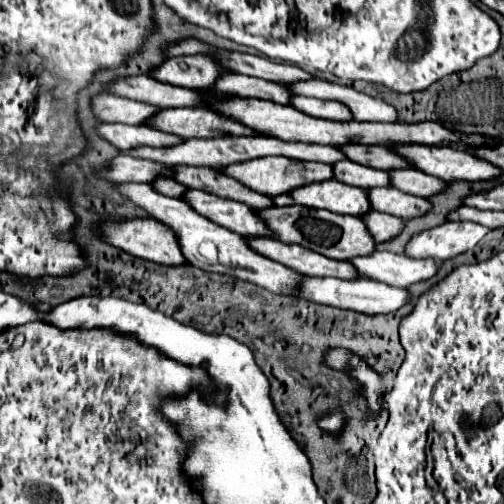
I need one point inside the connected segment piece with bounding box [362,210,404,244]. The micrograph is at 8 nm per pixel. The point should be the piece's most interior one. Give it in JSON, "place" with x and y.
{"place":[382,226]}

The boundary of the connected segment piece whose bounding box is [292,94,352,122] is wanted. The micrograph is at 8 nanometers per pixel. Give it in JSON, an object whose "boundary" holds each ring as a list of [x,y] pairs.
{"boundary":[[[292,96],[292,106],[312,118],[324,118],[324,120],[352,120],[352,112],[340,104],[330,100],[318,100],[318,98],[306,98],[306,96]]]}

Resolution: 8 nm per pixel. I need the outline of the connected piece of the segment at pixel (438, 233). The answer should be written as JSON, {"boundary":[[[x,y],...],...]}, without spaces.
{"boundary":[[[444,222],[414,234],[408,240],[404,254],[410,258],[448,260],[474,248],[488,232],[490,228],[474,222]]]}

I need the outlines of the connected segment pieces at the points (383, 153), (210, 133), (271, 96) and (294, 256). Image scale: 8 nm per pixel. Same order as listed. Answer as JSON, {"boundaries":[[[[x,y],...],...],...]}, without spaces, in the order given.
{"boundaries":[[[[340,146],[340,152],[344,152],[346,158],[352,162],[358,162],[362,166],[370,166],[376,170],[390,170],[390,168],[408,168],[410,164],[396,156],[392,150],[382,146]]],[[[188,106],[188,108],[166,108],[160,114],[148,118],[146,126],[176,134],[180,138],[216,138],[224,134],[254,134],[252,130],[240,126],[234,120],[228,120],[210,108]]],[[[228,70],[220,74],[214,88],[222,94],[234,94],[242,98],[262,98],[262,100],[272,100],[278,104],[290,104],[290,96],[292,96],[282,84],[228,72]]],[[[246,238],[246,242],[258,254],[272,258],[298,274],[306,276],[334,276],[334,278],[356,278],[356,270],[350,262],[340,262],[312,252],[298,244],[284,244],[276,238]]]]}

